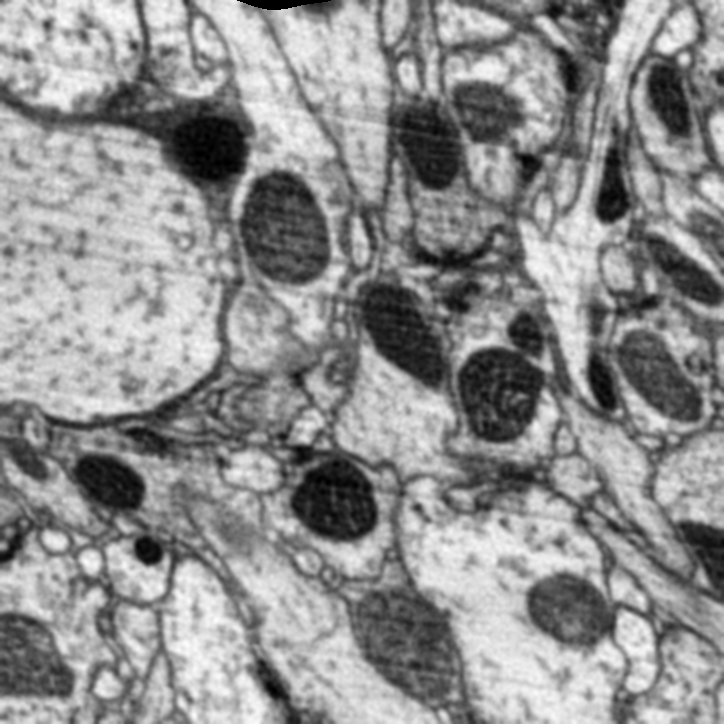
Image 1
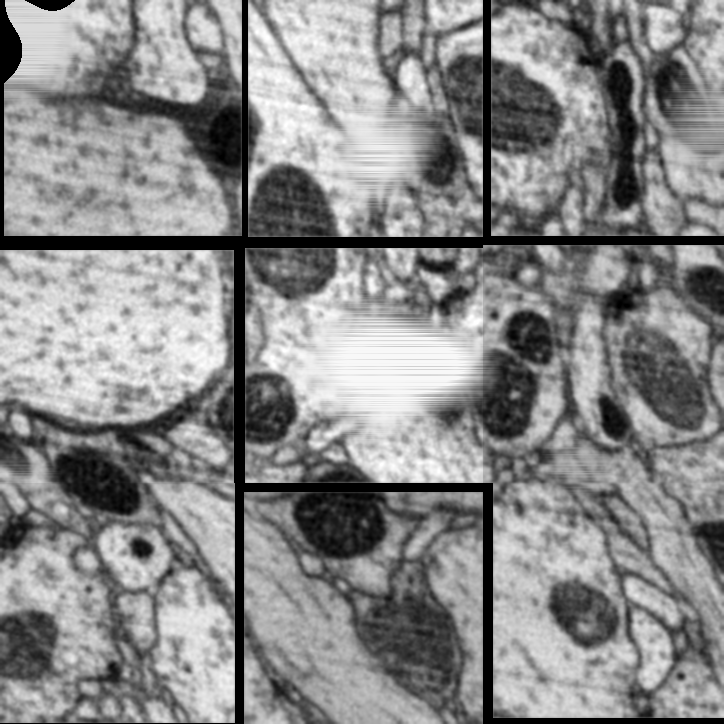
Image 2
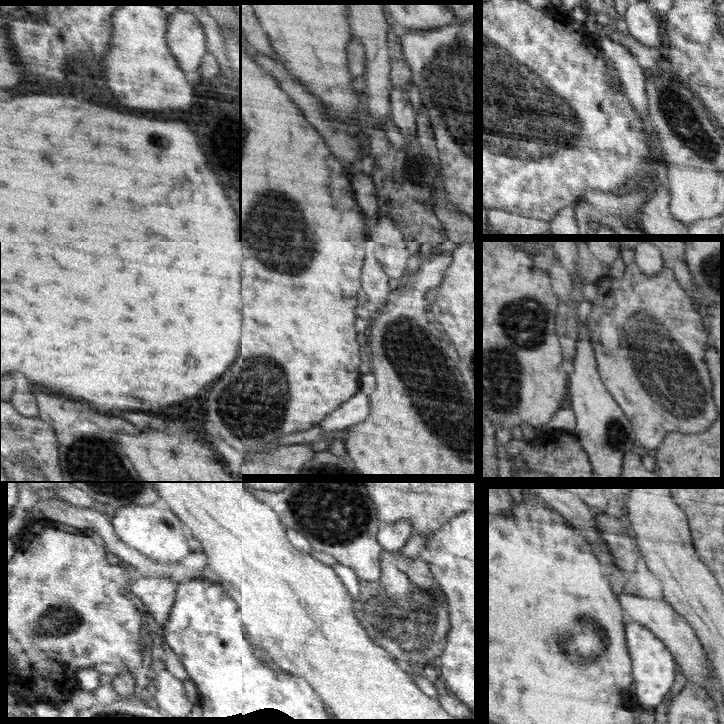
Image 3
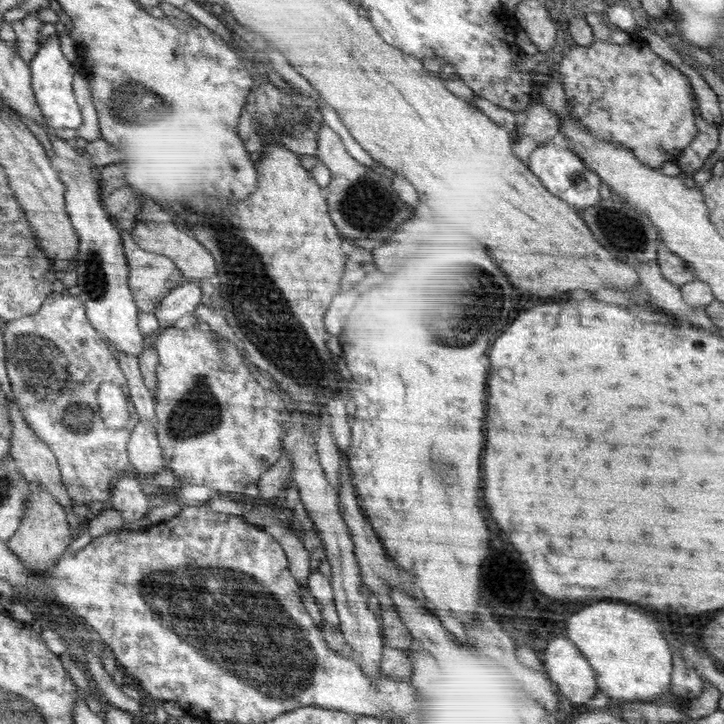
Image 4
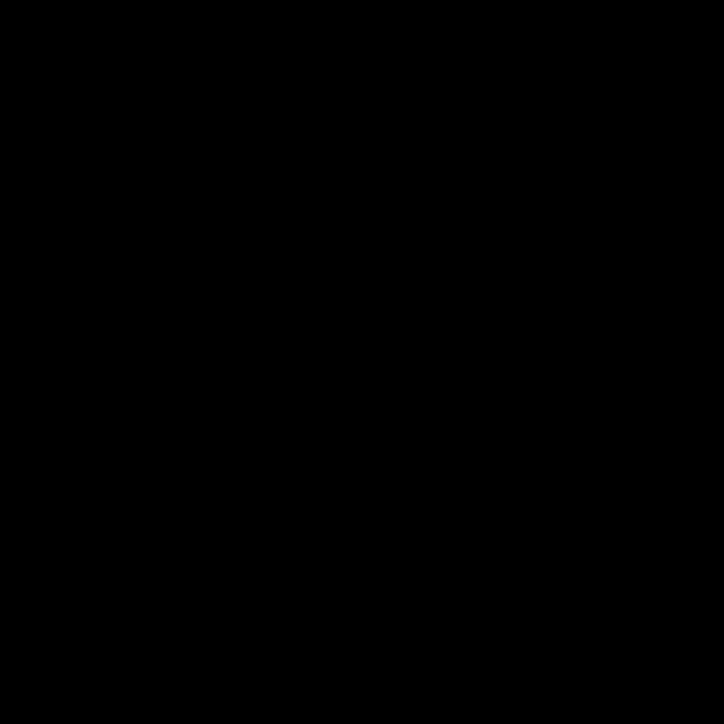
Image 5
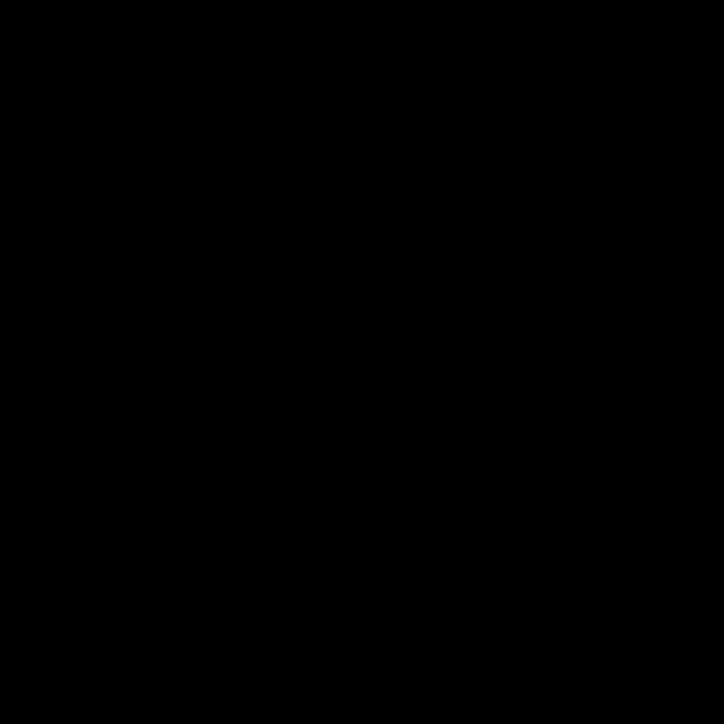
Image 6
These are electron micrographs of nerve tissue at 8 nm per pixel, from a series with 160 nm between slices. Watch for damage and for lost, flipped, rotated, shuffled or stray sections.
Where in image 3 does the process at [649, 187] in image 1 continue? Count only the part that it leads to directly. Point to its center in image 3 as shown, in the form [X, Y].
[655, 219]

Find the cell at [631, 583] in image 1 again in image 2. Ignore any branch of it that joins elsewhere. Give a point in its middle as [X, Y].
[639, 591]

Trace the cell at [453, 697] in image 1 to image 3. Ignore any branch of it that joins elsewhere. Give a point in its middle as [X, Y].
[407, 610]

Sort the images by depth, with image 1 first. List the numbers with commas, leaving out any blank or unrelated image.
1, 2, 3, 4

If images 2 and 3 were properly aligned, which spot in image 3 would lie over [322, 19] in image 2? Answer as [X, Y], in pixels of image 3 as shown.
[306, 29]

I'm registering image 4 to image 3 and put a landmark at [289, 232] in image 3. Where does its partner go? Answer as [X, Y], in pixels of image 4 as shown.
[436, 491]

